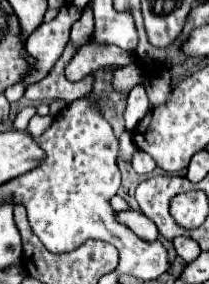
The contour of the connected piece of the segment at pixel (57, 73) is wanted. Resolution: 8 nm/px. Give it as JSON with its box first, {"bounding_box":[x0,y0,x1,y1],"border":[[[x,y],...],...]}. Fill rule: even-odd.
{"bounding_box":[25,41,93,103],"border":[[[69,41],[63,55],[57,59],[55,67],[51,69],[51,73],[43,81],[39,81],[35,85],[29,85],[27,91],[25,91],[25,97],[31,99],[31,101],[59,99],[63,103],[73,103],[77,99],[85,97],[87,93],[91,93],[91,89],[93,89],[93,73],[89,73],[87,77],[83,77],[77,83],[71,83],[71,81],[65,79],[65,65],[73,59],[77,49],[79,47]]]}

